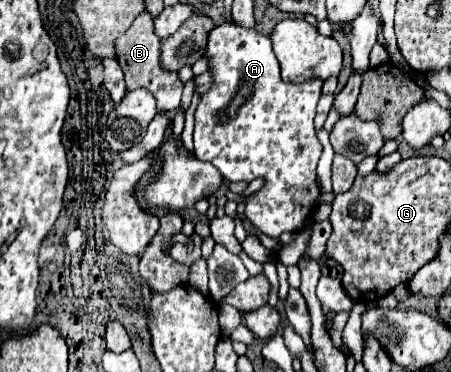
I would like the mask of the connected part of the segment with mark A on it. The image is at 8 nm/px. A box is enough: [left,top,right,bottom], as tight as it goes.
[194,24,322,238]

